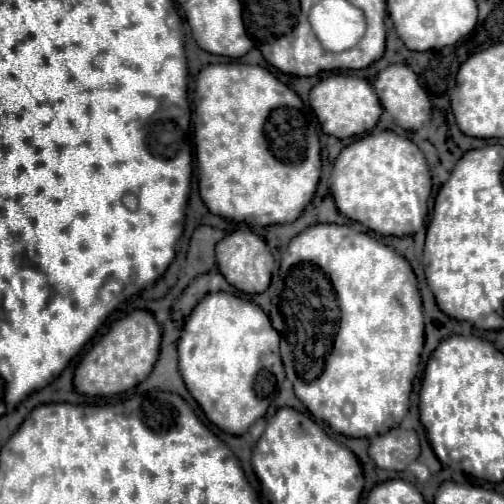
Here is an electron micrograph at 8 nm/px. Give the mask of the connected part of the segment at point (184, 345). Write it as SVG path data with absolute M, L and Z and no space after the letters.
M225 291L207 293L195 305L177 341L177 353L179 353L179 369L189 393L201 405L207 419L211 423L217 423L217 427L221 427L225 433L231 435L247 433L247 429L267 413L269 405L275 399L277 375L285 375L279 357L279 333L271 327L269 317L257 303L245 301Z

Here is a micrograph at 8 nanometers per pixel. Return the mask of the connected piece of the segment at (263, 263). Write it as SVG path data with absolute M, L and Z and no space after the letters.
M237 229L217 243L217 265L233 287L237 287L243 293L255 295L255 293L263 293L269 287L275 261L267 243L259 235L255 235L249 229Z

